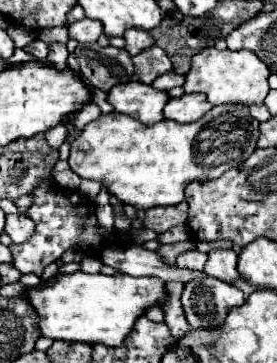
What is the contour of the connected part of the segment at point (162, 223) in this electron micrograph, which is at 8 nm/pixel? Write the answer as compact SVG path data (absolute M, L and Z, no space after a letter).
M182 202L178 206L170 206L170 208L150 208L146 212L146 228L154 230L154 232L166 232L172 226L184 224L188 220L188 204Z

